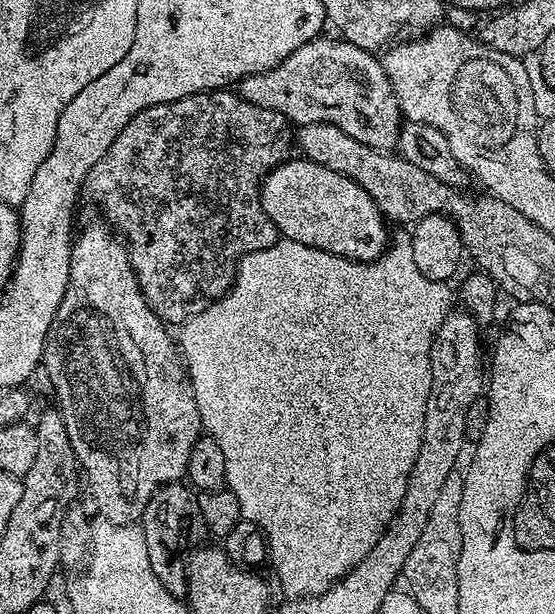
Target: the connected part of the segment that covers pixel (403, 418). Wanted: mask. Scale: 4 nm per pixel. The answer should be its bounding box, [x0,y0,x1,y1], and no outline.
[177,230,453,598]

